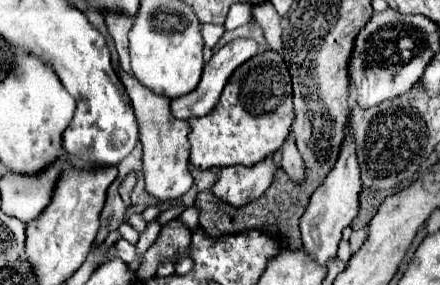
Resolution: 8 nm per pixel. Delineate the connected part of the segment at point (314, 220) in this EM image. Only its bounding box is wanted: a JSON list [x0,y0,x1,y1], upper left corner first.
[300,122,362,264]

